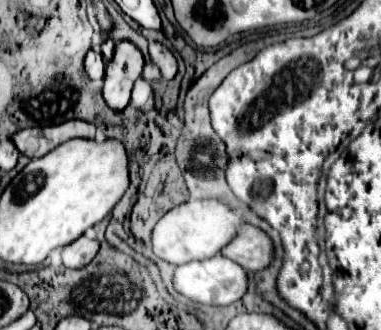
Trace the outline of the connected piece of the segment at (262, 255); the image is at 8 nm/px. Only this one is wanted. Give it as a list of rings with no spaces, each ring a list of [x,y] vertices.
[[[243,224],[237,238],[223,248],[223,256],[241,264],[247,272],[261,272],[273,262],[275,248],[261,228]]]

